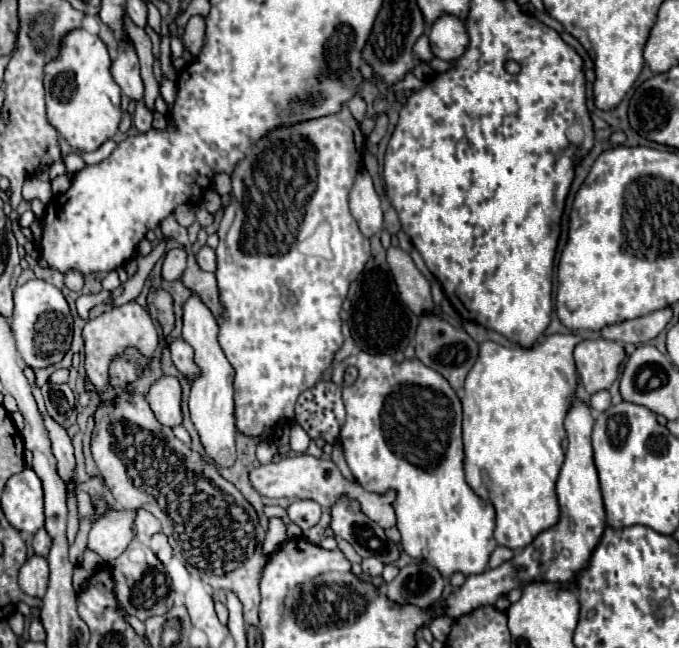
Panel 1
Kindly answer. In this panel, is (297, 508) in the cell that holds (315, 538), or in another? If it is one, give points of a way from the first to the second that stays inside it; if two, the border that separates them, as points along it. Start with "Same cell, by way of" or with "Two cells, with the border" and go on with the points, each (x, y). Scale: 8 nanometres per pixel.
Two cells, with the border (303, 532), (310, 530), (320, 522), (321, 515), (323, 514), (324, 510)

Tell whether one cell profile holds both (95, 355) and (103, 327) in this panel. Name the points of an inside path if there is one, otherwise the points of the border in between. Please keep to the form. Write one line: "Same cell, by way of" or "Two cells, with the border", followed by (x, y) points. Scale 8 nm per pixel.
Same cell, by way of (105, 343)

